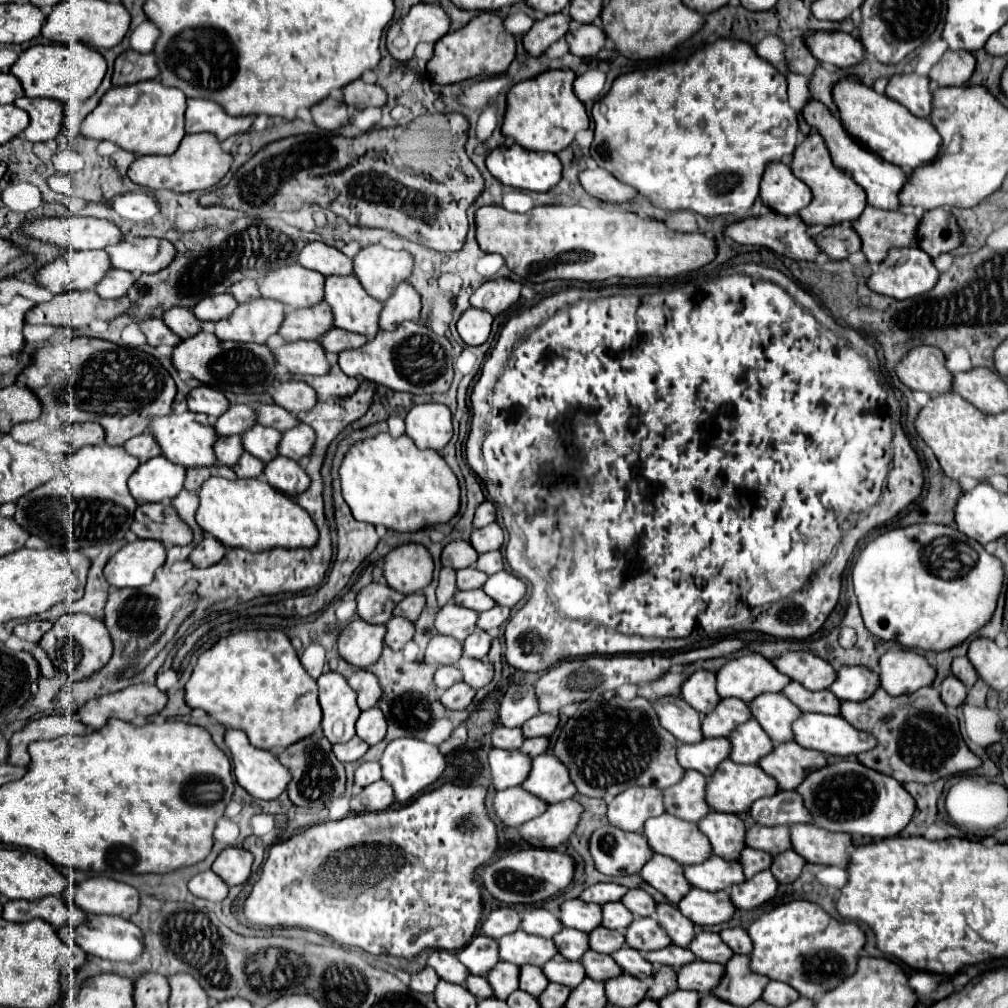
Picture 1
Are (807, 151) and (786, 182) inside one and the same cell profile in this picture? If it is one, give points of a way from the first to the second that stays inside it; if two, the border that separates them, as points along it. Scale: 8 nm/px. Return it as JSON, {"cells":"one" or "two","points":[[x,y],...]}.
{"cells":"two","points":[[791,165],[793,175],[804,181],[813,194],[813,200],[809,203],[809,206],[805,207],[799,214]]}

